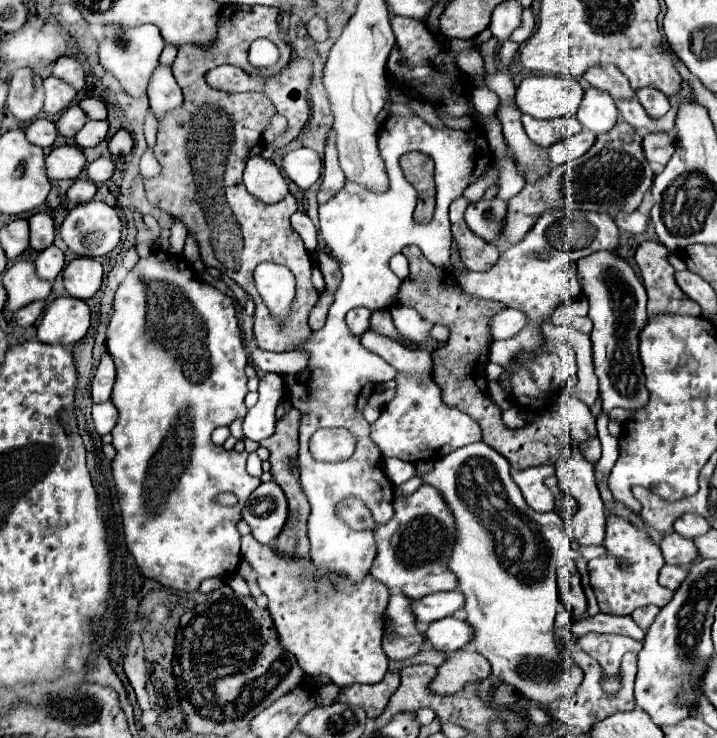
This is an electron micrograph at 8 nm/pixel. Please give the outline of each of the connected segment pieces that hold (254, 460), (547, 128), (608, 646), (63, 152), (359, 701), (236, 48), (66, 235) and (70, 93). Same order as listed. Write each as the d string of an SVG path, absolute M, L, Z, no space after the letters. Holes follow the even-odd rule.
M256 452L249 454L246 469L251 476L260 477L262 475L262 461L260 460Z
M528 114L522 116L522 124L524 130L528 134L528 138L542 146L548 148L554 142L560 142L572 134L578 134L582 130L582 124L576 118L554 118L554 120L538 120L532 118Z
M586 634L576 642L586 654L598 660L604 676L602 688L607 693L615 693L621 687L620 665L624 654L630 650L640 652L642 648L642 642L630 640L626 636L616 636L616 634Z
M60 146L46 156L46 176L50 180L78 178L86 158L78 146Z
M388 672L384 676L384 680L374 686L354 684L354 686L340 688L338 702L350 704L350 706L360 706L366 710L368 718L378 718L384 712L390 696L396 692L398 686L400 686L400 674Z
M230 4L224 6L220 10L220 22L218 22L218 34L214 38L214 42L210 46L200 46L200 44L184 44L178 48L178 56L172 64L172 72L178 80L178 86L182 88L184 94L184 102L166 112L162 116L160 128L158 128L158 136L156 136L156 146L154 146L154 154L162 166L160 174L144 180L144 190L146 190L146 198L150 200L150 204L166 210L168 214L172 214L174 218L184 220L186 228L190 234L196 236L198 244L200 244L200 256L204 260L206 266L218 268L224 276L232 278L236 284L240 284L250 298L256 304L256 316L254 316L254 336L256 342L262 350L268 352L286 352L286 350L294 350L296 346L304 344L308 340L308 336L312 334L310 326L308 326L308 312L314 308L314 304L318 302L320 294L314 290L312 282L310 282L310 274L312 274L312 260L308 250L304 248L302 238L296 234L296 230L290 224L290 216L296 212L296 198L289 193L283 200L276 204L262 204L258 198L254 198L242 184L242 170L248 162L250 156L260 154L264 150L264 142L262 142L262 132L270 122L270 116L276 114L274 104L256 92L246 92L246 94L228 94L228 92L220 92L214 90L206 84L206 72L210 68L216 68L220 64L234 64L240 66L246 72L254 72L254 74L274 74L280 72L292 58L292 48L280 40L278 36L278 8L272 6L242 6L242 4ZM256 38L268 38L272 40L278 50L280 50L280 58L274 66L268 68L254 68L248 62L248 48ZM262 262L274 262L274 264L282 264L288 266L294 276L296 276L296 296L292 302L292 310L290 316L284 324L276 324L274 316L268 312L262 296L256 290L252 272L258 264Z
M90 200L86 204L78 204L74 210L68 212L68 216L64 218L64 222L58 228L62 240L66 242L66 246L76 254L76 256L104 256L108 252L112 252L118 242L120 242L120 232L122 232L122 224L120 218L116 214L116 210L104 202L96 202Z
M48 76L44 80L44 92L46 92L46 100L44 100L44 112L46 114L64 112L76 96L76 90L70 88L70 84L64 84L62 80L58 80L54 76Z

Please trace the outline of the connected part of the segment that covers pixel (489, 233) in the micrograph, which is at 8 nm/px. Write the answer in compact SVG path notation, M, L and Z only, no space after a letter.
M482 198L466 208L466 224L476 236L494 244L498 236L502 234L502 226L506 220L506 208L508 208L506 200Z

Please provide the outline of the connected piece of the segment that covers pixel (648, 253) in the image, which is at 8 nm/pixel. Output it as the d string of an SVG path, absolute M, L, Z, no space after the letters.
M646 240L636 250L636 263L642 270L648 290L648 316L656 314L690 314L698 316L700 308L690 298L682 296L676 286L674 268L666 262L668 250L656 240Z

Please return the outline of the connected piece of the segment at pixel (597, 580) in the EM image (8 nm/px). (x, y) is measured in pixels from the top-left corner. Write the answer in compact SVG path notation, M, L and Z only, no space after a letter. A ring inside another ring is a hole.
M610 514L608 526L606 526L604 546L608 550L608 556L600 556L600 558L594 558L588 562L590 586L596 594L600 612L616 614L616 616L628 616L640 606L656 604L662 608L672 600L672 592L658 584L658 572L666 562L662 558L660 548L648 540L646 532L642 532L642 530L634 528L630 522ZM622 560L630 562L628 570L618 568L618 562L622 562Z

